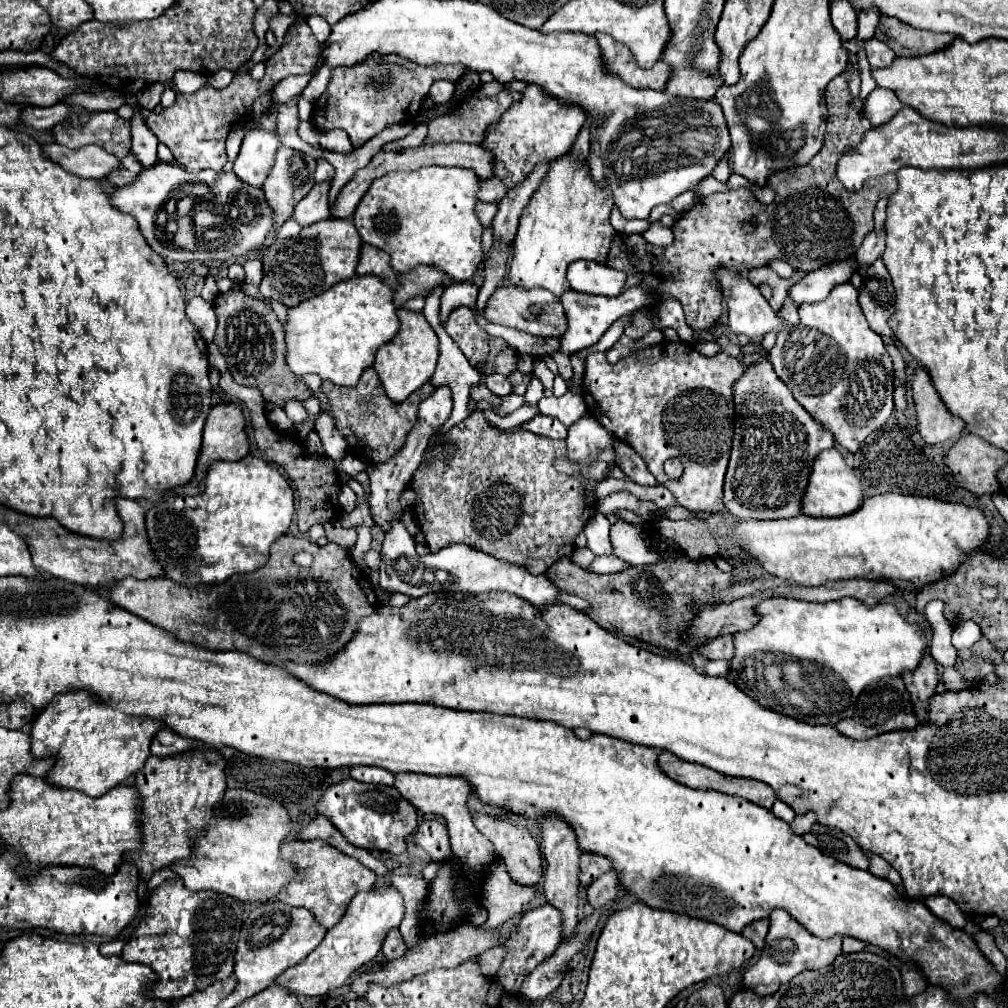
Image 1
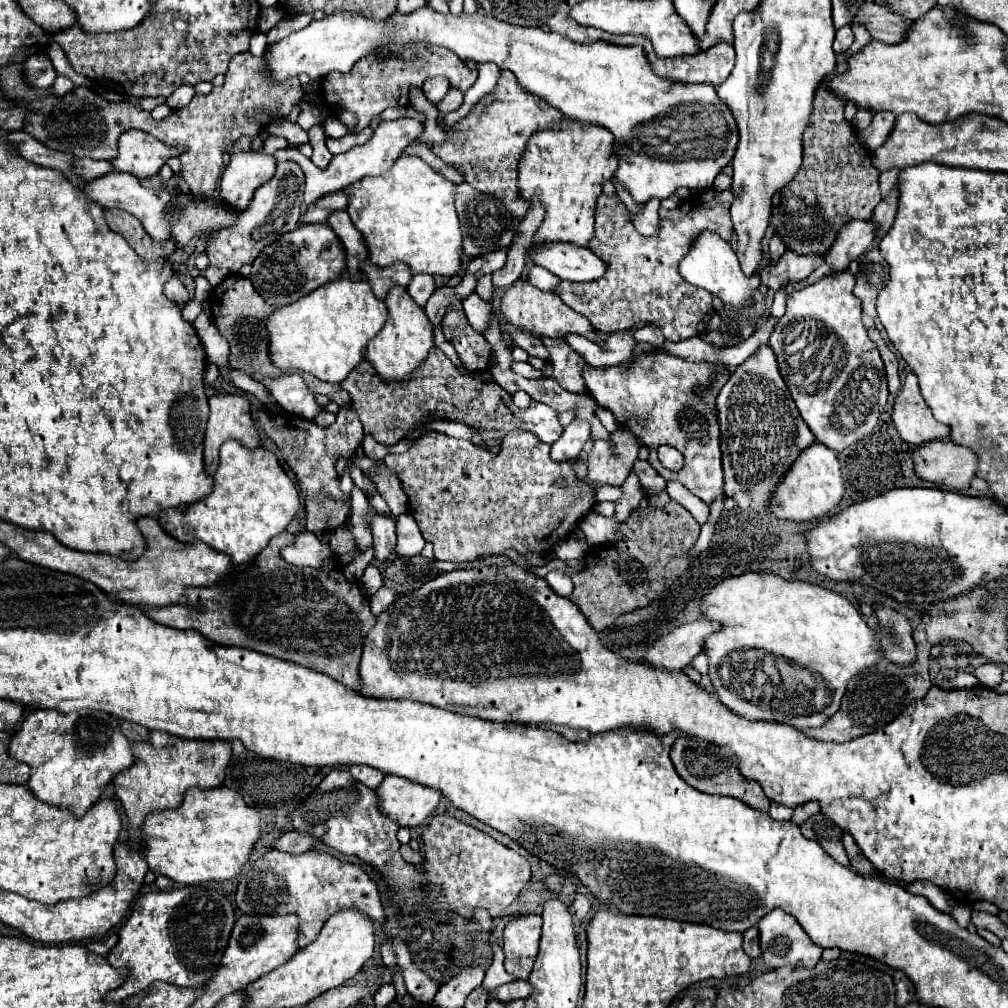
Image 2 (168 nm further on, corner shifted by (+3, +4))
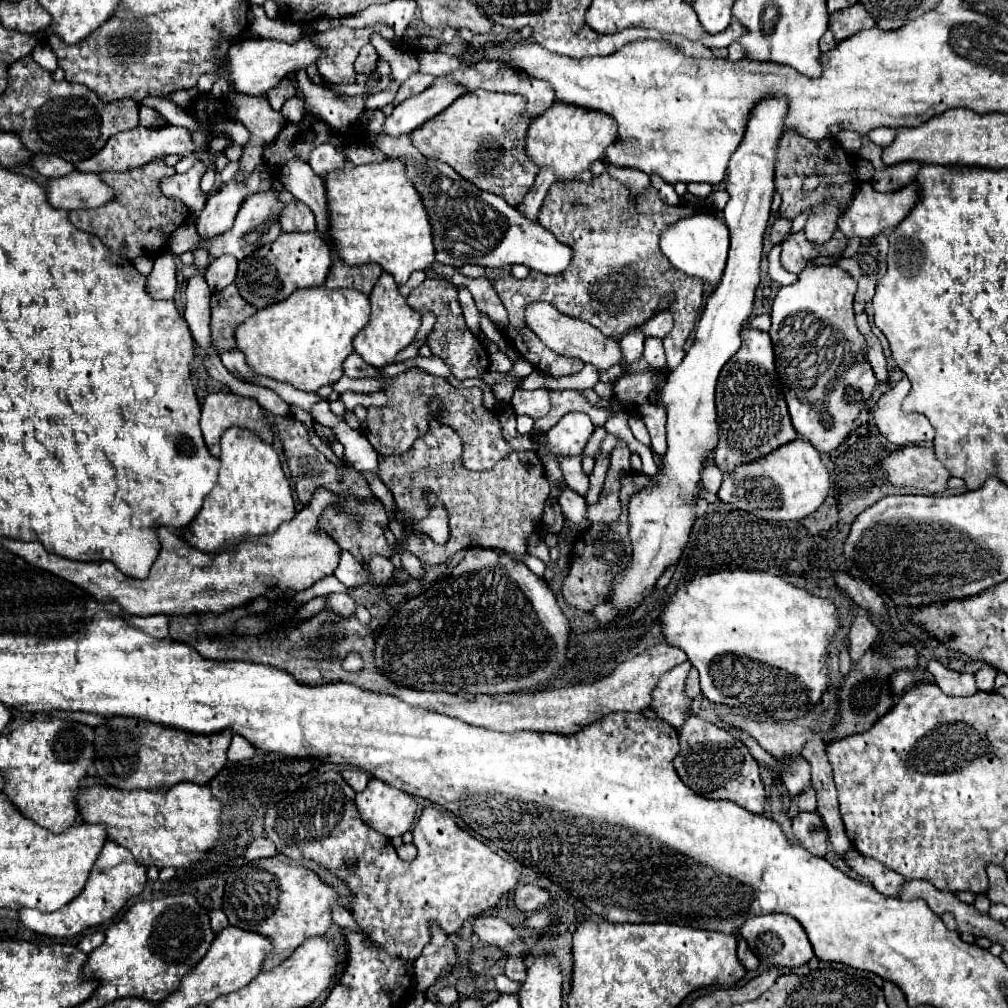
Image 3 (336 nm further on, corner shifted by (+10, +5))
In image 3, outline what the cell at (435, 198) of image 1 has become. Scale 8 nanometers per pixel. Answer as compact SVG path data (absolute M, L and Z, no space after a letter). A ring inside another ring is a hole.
M387 158L377 164L363 164L363 166L345 166L335 170L327 176L327 204L329 204L329 236L333 242L333 250L337 256L349 264L359 266L367 262L375 262L389 272L397 284L405 284L411 272L427 270L435 262L435 246L431 234L429 212L421 202L413 182L409 182L405 174L405 162L401 158Z

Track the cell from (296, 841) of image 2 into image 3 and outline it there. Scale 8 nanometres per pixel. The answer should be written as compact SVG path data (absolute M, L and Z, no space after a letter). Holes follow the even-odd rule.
M257 838L251 842L251 846L247 850L247 860L277 856L277 854L279 854L279 850L273 846L273 842L269 842L269 838Z

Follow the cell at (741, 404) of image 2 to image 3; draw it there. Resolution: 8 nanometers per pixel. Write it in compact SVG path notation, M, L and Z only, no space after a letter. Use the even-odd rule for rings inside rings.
M743 330L741 340L743 344L739 352L723 366L717 380L715 404L719 442L713 458L723 474L733 472L739 464L763 458L797 438L787 412L781 382L775 372L775 354L769 334L761 330Z

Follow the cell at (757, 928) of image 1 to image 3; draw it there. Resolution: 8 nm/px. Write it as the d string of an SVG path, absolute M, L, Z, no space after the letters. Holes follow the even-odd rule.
M739 936L739 946L737 946L737 956L739 956L739 962L747 968L747 970L755 970L757 966L759 966L759 960L757 960L757 956L749 950L749 946L747 946L747 942Z

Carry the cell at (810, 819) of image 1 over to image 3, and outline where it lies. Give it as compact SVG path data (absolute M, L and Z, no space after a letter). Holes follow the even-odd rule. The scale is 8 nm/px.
M807 788L797 796L797 804L801 812L815 812L817 810L817 802L815 799L815 790Z

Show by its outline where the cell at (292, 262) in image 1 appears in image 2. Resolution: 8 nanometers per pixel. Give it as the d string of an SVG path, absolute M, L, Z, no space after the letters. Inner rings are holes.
M316 223L316 225L298 225L296 231L290 231L288 235L276 239L276 243L268 245L262 251L262 263L260 259L252 263L250 281L266 303L282 307L298 301L300 297L308 295L320 285L342 277L344 271L346 271L346 255L340 239L336 239L336 233L326 223L320 225Z

